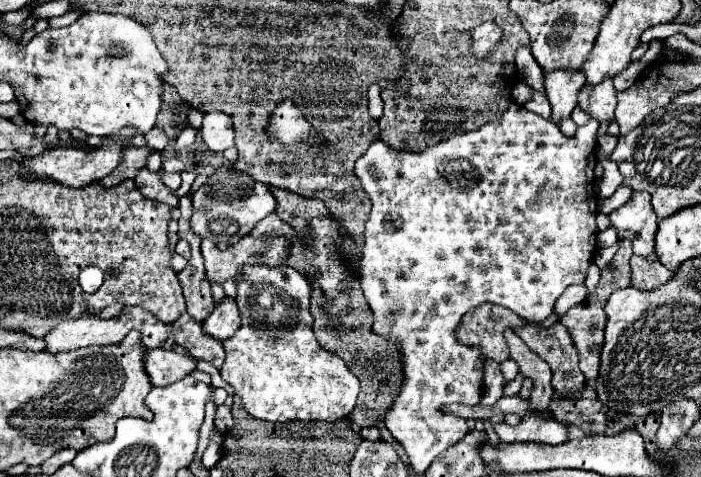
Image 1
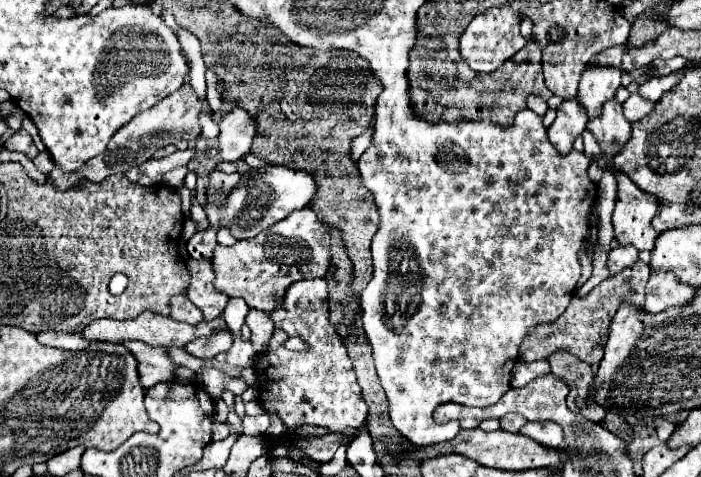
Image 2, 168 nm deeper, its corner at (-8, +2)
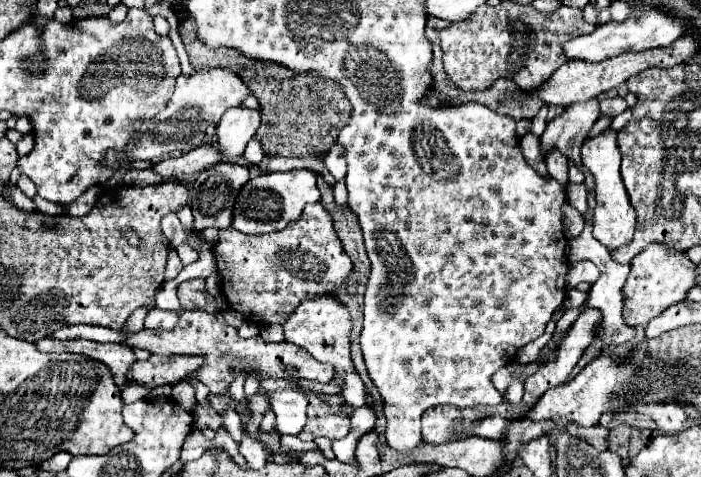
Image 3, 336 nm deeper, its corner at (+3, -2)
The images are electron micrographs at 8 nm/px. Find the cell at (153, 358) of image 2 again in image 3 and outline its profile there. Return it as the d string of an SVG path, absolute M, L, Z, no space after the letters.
M43 338L35 344L41 352L77 352L85 354L93 360L99 360L107 364L113 372L115 384L125 386L129 382L127 372L133 366L135 352L125 344L103 344L103 342L91 342L91 340L55 340L55 338Z

